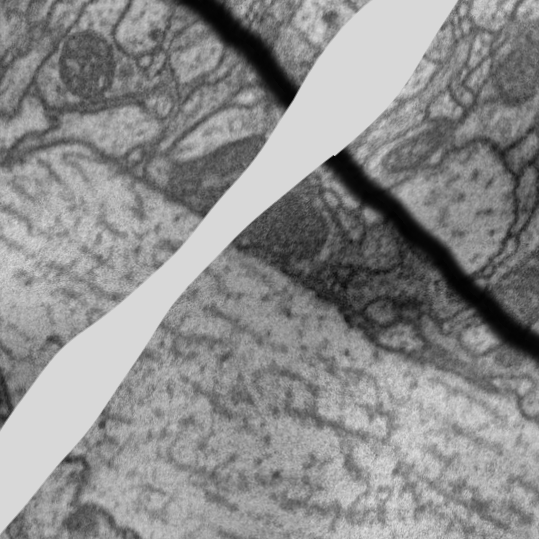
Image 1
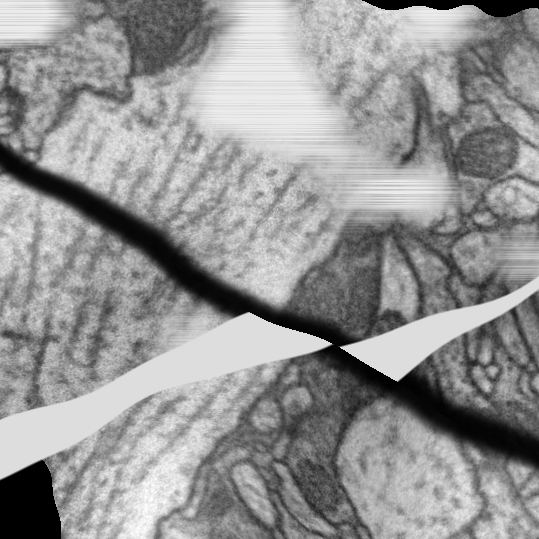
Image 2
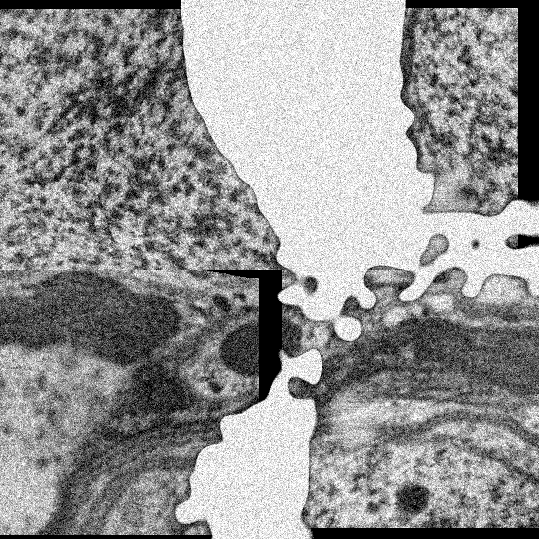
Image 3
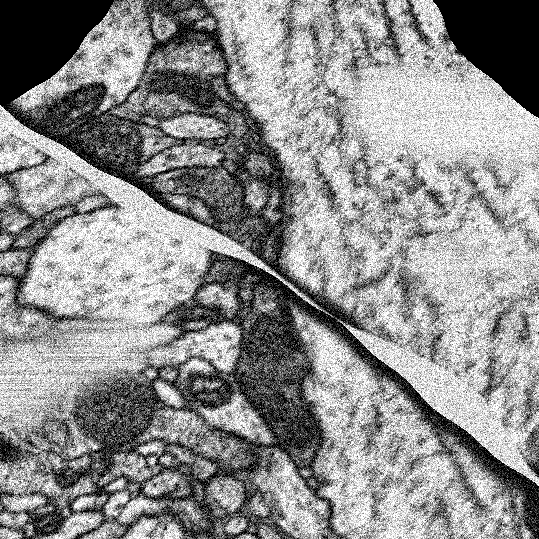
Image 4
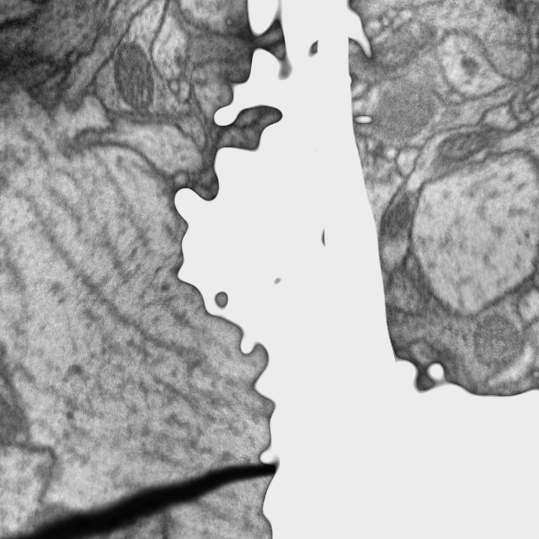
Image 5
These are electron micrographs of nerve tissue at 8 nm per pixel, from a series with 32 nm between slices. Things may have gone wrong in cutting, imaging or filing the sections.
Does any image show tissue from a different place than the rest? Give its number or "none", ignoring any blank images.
3

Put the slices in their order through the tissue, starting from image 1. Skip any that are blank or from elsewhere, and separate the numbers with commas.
1, 5, 2, 4

